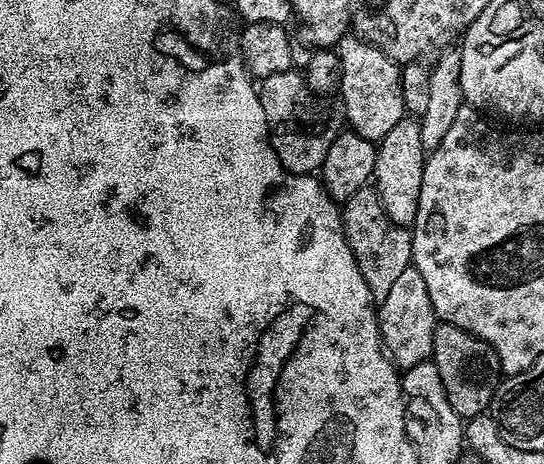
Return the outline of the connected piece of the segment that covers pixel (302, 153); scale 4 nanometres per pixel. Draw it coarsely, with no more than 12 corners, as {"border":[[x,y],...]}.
{"border":[[301,70],[258,87],[280,165],[313,175],[340,124]]}

